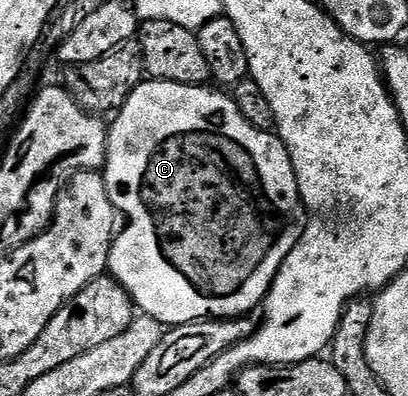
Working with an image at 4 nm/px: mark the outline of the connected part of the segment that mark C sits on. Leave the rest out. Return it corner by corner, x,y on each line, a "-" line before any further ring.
146,80
139,83
135,92
116,111
117,118
108,127
109,147
105,153
103,173
107,192
111,196
111,204
122,219
129,223
125,231
116,235
113,250
109,254
109,270
112,277
124,286
136,309
142,315
160,322
162,327
172,328
186,326
188,322
202,320
236,320
248,315
262,305
265,295
277,279
282,264
289,258
289,253
297,247
303,229
303,203
299,184
295,180
295,168
287,148
281,143
276,133
260,130
245,119
243,112
233,103
228,93
216,89
205,90
204,85
184,86
178,82
158,82

